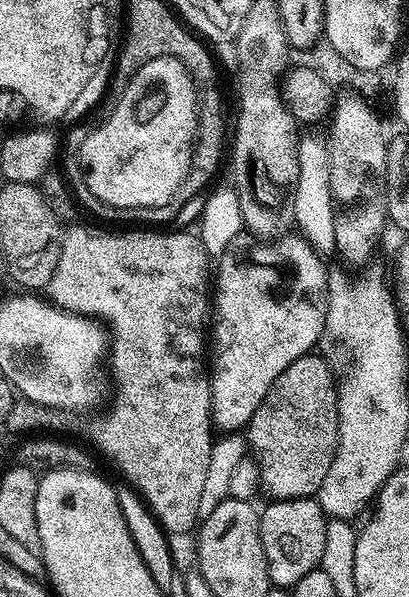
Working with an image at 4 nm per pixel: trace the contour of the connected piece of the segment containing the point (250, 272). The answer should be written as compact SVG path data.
M295 232L286 233L286 238L278 237L274 246L257 246L253 250L253 258L257 262L266 262L269 266L245 266L245 250L241 244L231 245L220 255L221 271L215 274L215 289L211 294L211 373L209 374L209 391L211 392L212 424L221 432L237 432L248 427L251 416L255 416L255 408L263 404L263 396L279 380L283 368L287 368L295 360L299 360L304 354L310 353L320 343L321 333L325 327L325 303L329 293L329 276L327 266L321 263L322 255L313 247L305 236Z

